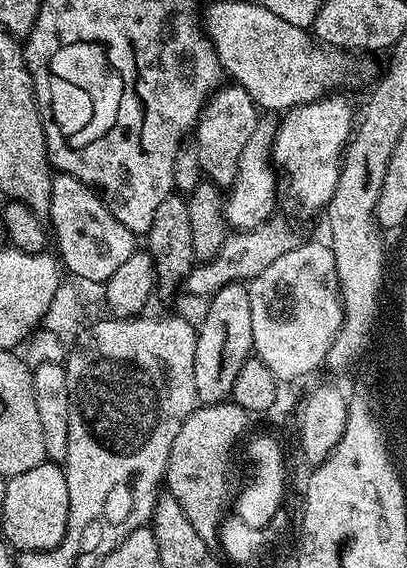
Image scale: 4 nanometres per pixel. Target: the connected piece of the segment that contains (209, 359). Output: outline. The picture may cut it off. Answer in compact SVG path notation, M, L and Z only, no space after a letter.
M231 282L207 299L204 310L204 319L198 322L196 347L194 348L194 392L196 401L200 404L211 404L225 401L231 395L234 388L234 376L238 376L242 364L253 357L252 337L254 336L254 324L250 324L250 296L247 285L243 282Z

